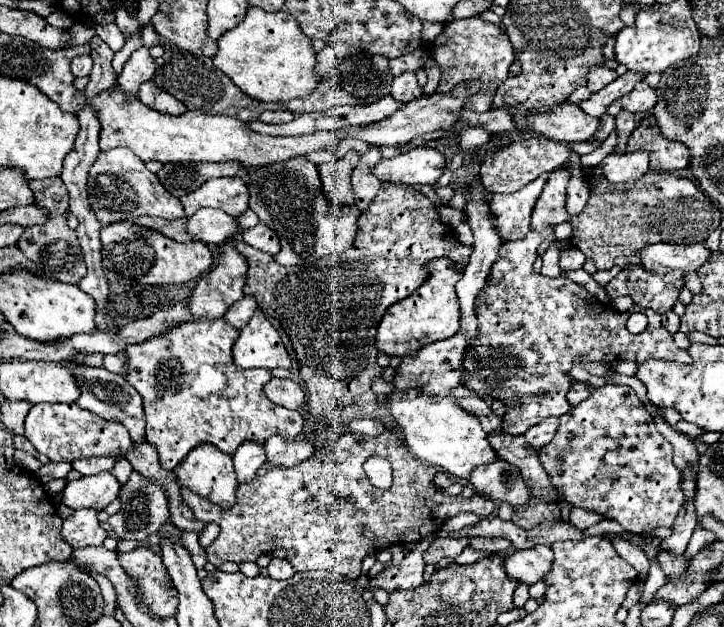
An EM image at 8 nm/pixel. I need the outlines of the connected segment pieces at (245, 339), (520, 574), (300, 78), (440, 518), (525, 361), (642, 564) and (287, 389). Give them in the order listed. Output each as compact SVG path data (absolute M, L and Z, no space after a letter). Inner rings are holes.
M255 310L233 344L233 360L239 368L291 368L291 360L279 332L261 310Z
M535 546L529 550L517 550L513 556L505 558L505 570L511 580L521 584L537 584L545 578L553 564L553 552L549 546Z
M249 8L247 16L217 40L217 46L219 52L213 58L213 64L251 98L263 102L289 102L311 94L317 86L317 54L311 40L303 36L297 20L289 12Z
M385 430L379 436L343 434L331 448L327 446L315 452L309 460L293 468L281 470L263 464L255 480L237 488L237 504L231 510L221 510L217 504L181 488L183 500L199 520L205 524L217 522L221 526L221 534L205 548L207 560L213 566L227 560L255 562L261 554L277 548L293 548L295 556L291 556L289 562L297 572L335 570L355 580L361 574L363 558L391 546L393 538L411 546L439 532L443 522L459 512L473 512L479 518L491 516L495 502L487 496L475 494L469 500L445 496L441 488L433 484L437 470L413 458L399 436L401 434L395 430ZM369 456L383 456L391 462L393 486L389 490L373 488L365 476L363 462ZM325 504L337 504L339 510L325 510Z
M547 228L543 232L529 230L525 238L505 242L501 246L499 258L491 270L491 276L497 278L499 284L485 286L477 296L477 300L475 300L475 316L479 322L477 340L473 340L473 344L469 344L465 348L465 356L463 356L463 372L465 372L463 386L477 392L481 398L495 398L495 394L501 394L501 398L507 406L505 432L509 432L509 434L525 434L531 426L539 424L541 420L545 420L549 416L563 416L565 412L569 412L567 390L573 384L569 370L575 364L603 362L603 364L611 366L621 360L631 360L631 362L643 364L649 358L689 364L689 360L691 360L687 350L677 348L677 344L673 342L673 336L661 326L661 314L649 312L649 308L633 306L631 314L643 312L649 318L649 326L641 334L633 336L625 328L629 312L617 312L613 306L599 302L583 286L571 282L565 276L545 278L545 276L529 270L529 268L533 268L533 262L537 258L537 246L551 232L553 232L553 228Z
M607 534L607 538L609 538L611 544L615 546L617 554L619 554L621 558L625 558L639 574L649 572L649 560L647 560L647 556L645 556L645 552L643 552L641 548L629 544L629 540L621 538L619 534Z
M271 378L265 384L265 396L273 404L285 406L285 408L291 408L291 410L303 408L303 404L305 404L303 388L291 378Z

